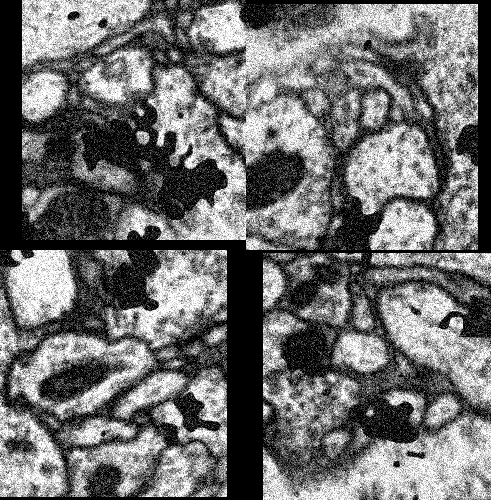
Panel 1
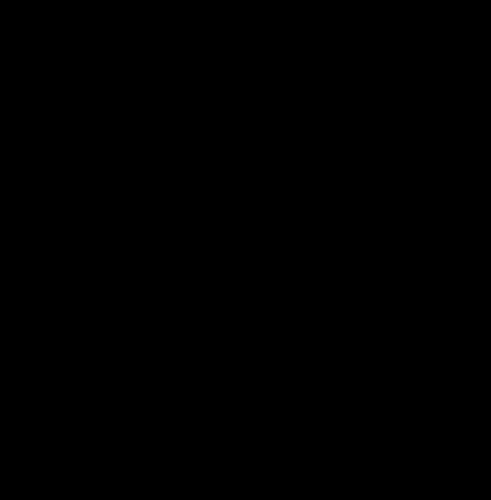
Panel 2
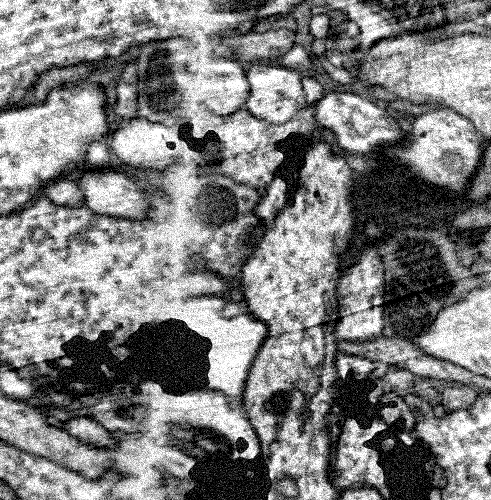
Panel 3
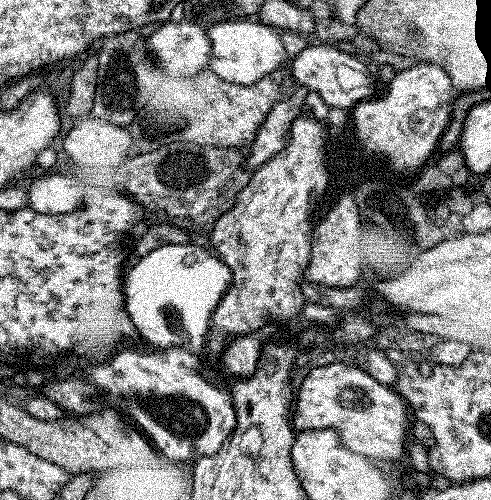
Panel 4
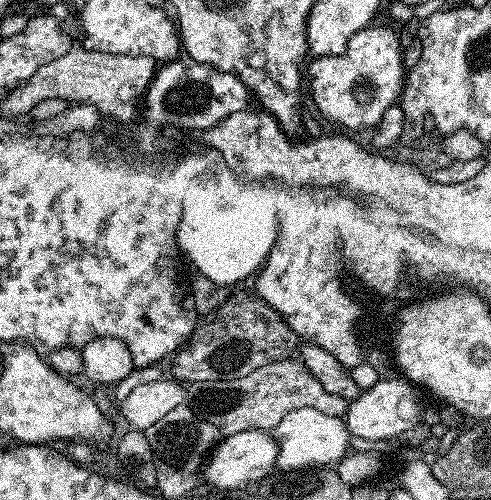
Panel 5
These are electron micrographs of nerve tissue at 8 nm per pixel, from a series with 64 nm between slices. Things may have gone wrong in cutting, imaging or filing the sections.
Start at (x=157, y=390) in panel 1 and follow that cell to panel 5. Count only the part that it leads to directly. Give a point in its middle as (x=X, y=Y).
(x=44, y=110)

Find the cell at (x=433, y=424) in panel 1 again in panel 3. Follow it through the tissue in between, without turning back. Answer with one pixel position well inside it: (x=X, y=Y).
(x=62, y=191)

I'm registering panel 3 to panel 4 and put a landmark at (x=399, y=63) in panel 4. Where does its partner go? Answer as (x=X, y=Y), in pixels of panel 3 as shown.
(x=412, y=105)

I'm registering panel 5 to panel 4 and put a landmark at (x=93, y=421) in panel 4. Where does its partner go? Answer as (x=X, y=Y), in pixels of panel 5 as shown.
(x=101, y=95)

